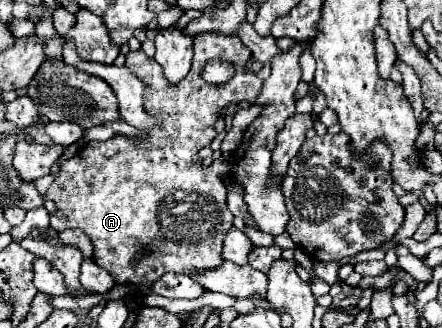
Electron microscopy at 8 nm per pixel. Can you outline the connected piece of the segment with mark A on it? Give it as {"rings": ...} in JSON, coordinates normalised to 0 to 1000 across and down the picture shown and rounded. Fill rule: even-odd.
{"rings":[[[462,98],[437,119],[434,201],[425,232],[407,256],[380,256],[380,244],[371,244],[362,195],[348,177],[335,177],[321,152],[285,165],[285,201],[335,256],[326,329],[371,366],[371,390],[362,390],[362,402],[330,402],[344,421],[344,439],[321,433],[317,445],[303,445],[303,421],[290,415],[258,415],[240,433],[204,433],[176,463],[176,476],[136,500],[136,530],[104,585],[104,604],[113,604],[131,634],[131,646],[113,659],[113,689],[122,701],[190,701],[213,744],[213,805],[249,829],[262,854],[262,872],[294,872],[308,896],[339,896],[344,866],[376,829],[416,829],[439,848],[443,835],[493,817],[507,799],[507,720],[529,689],[529,659],[511,622],[511,567],[498,549],[498,530],[516,524],[516,494],[493,485],[462,512],[448,482],[448,457],[484,427],[484,372],[493,335],[525,311],[579,305],[593,268],[593,244],[575,220],[557,213],[566,159],[538,110]],[[484,177],[516,183],[534,207],[529,232],[507,256],[471,256],[457,238],[466,189]]]}

